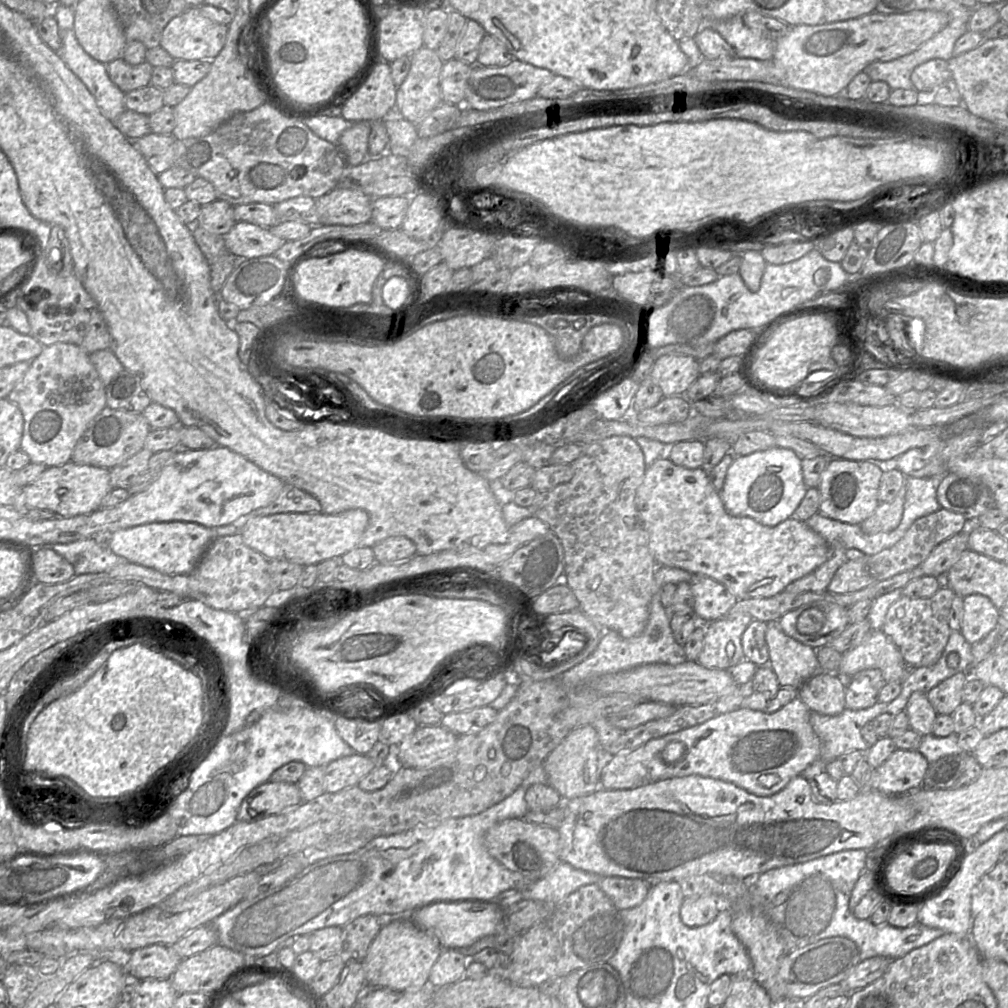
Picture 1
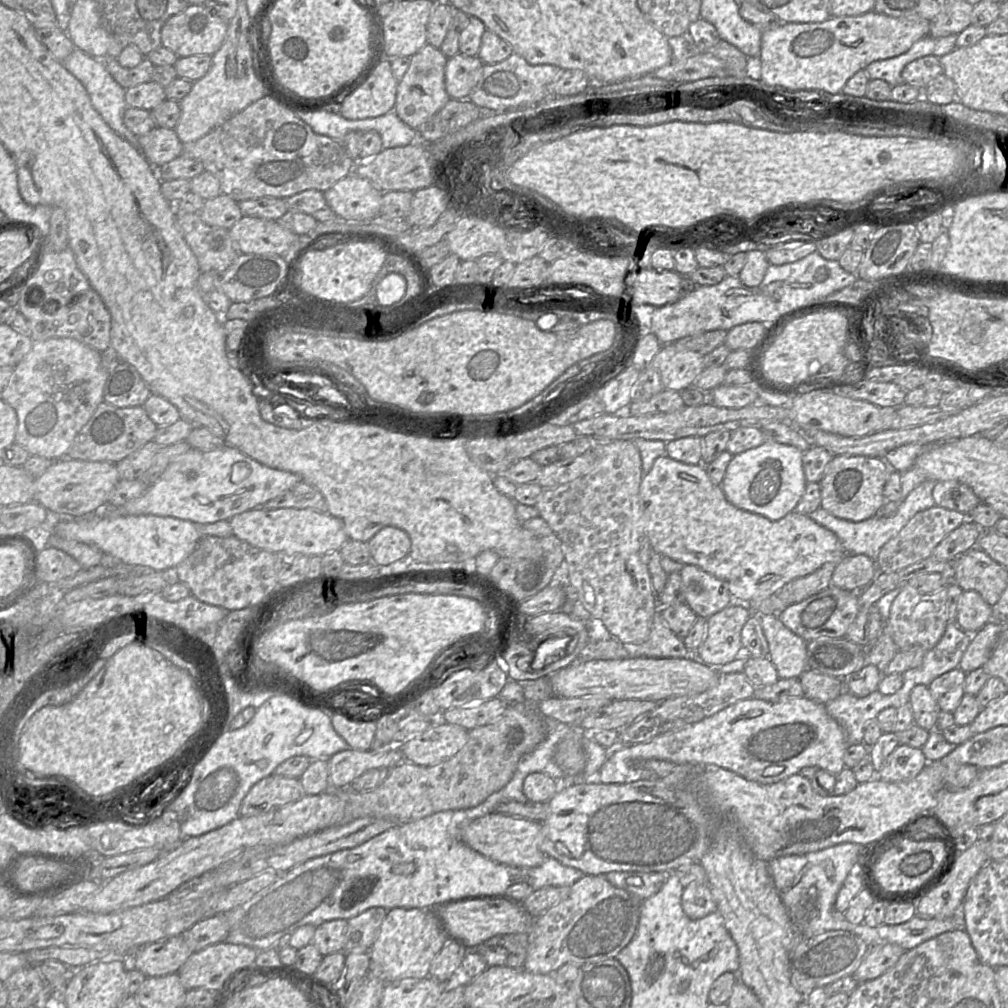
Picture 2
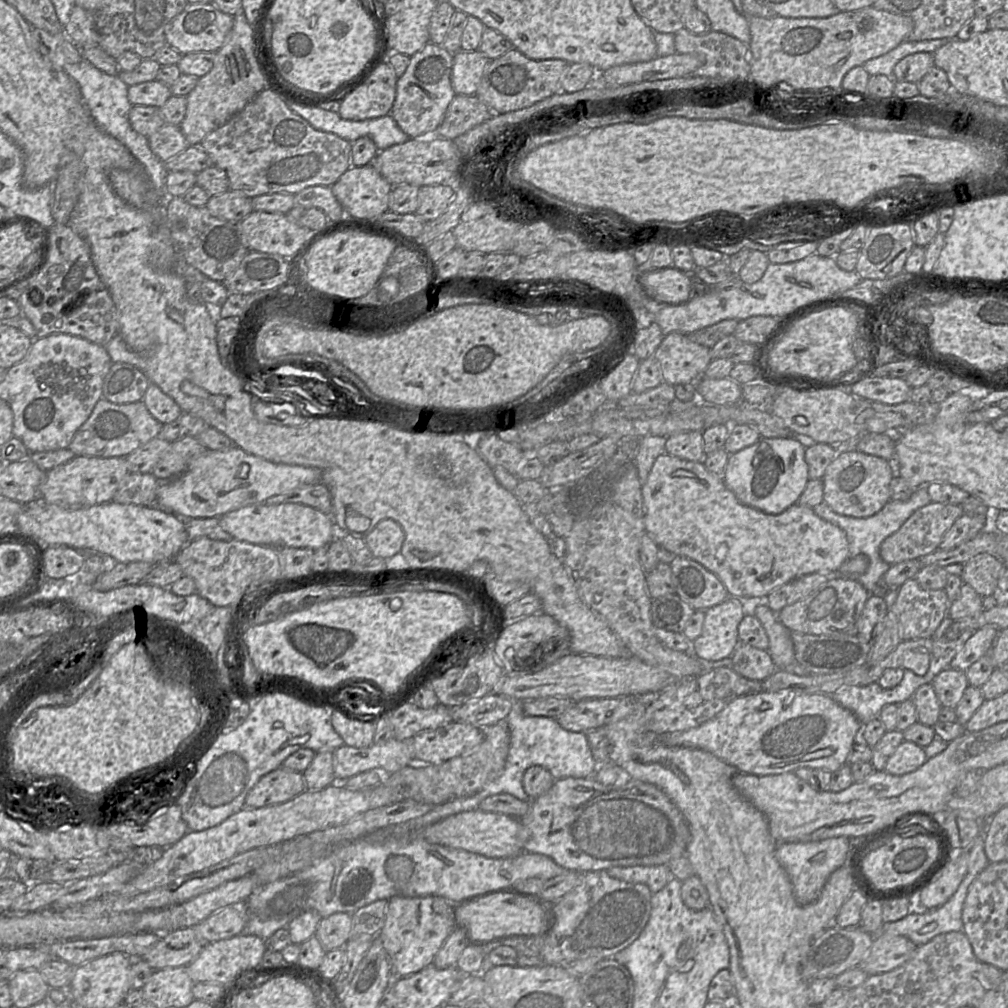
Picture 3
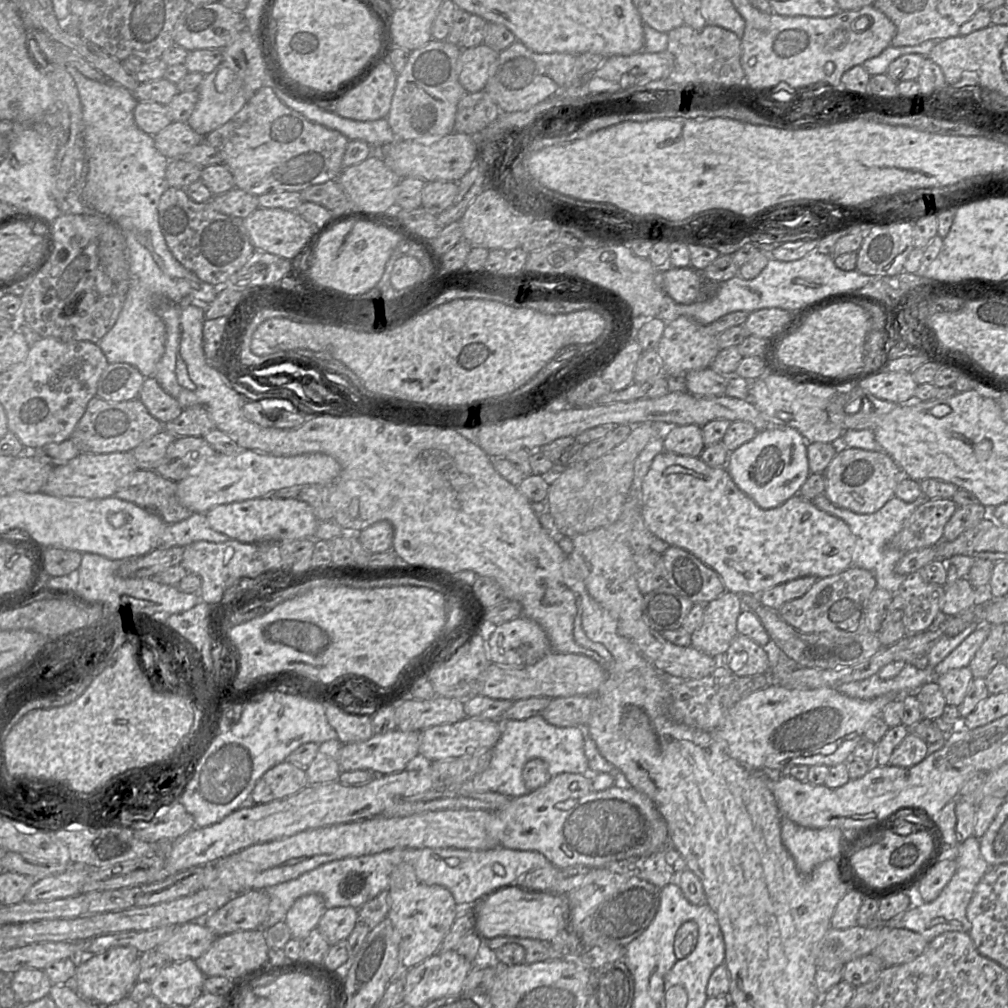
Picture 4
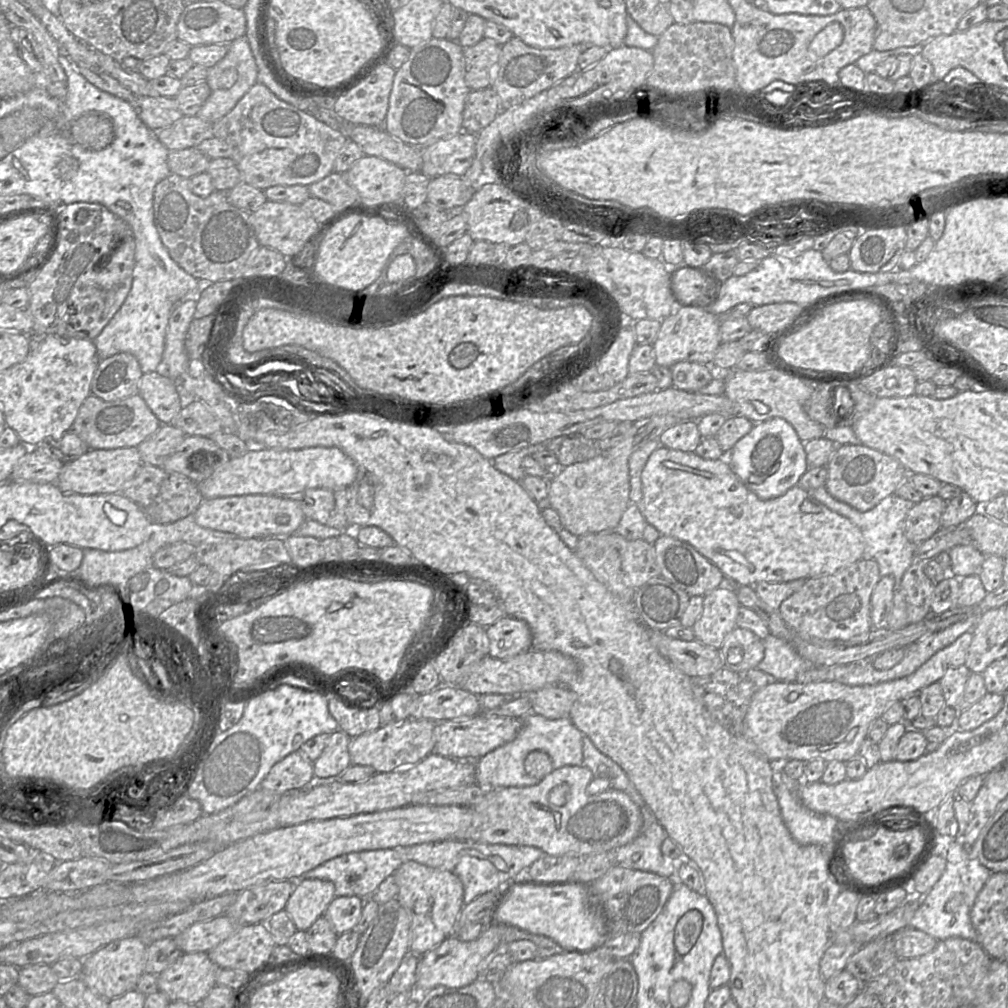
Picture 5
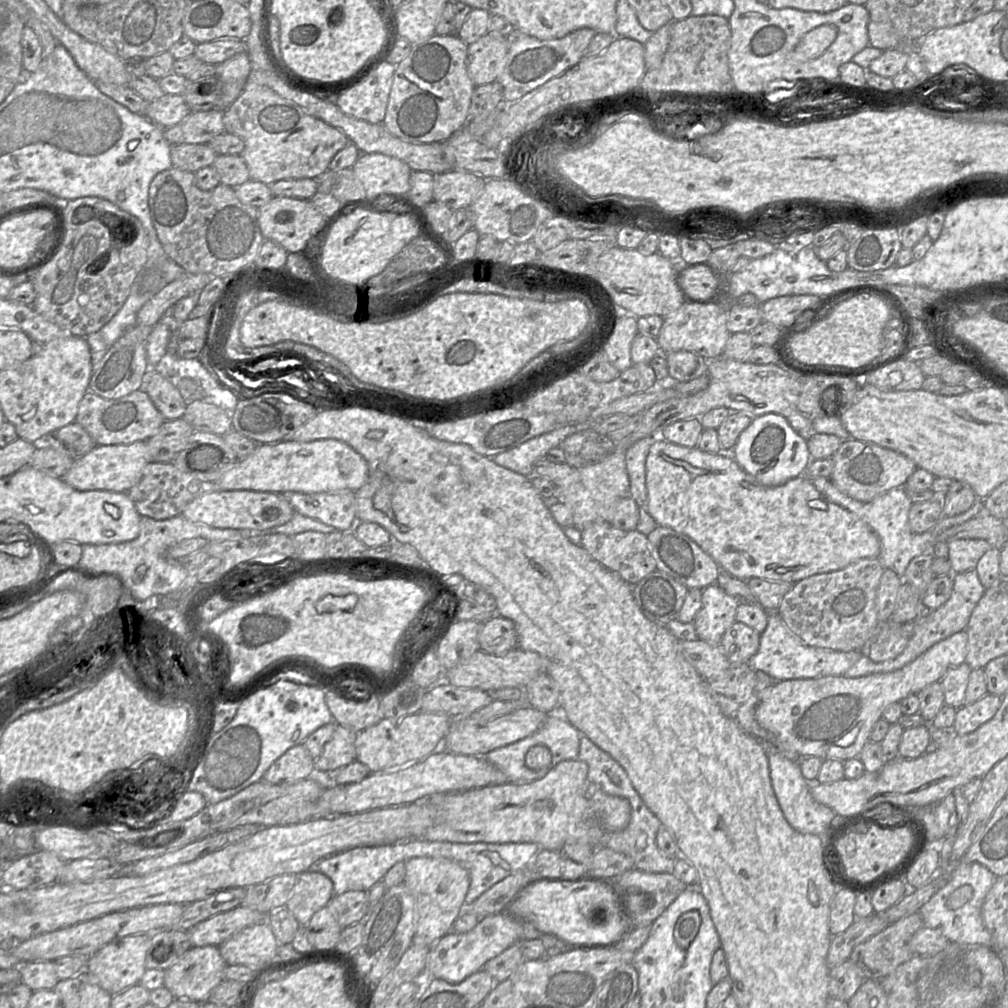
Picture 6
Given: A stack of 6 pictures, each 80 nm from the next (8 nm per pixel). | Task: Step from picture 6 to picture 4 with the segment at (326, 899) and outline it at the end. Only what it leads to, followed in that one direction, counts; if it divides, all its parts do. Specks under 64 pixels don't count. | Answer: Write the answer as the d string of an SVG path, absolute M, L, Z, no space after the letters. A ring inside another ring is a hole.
M306 894L294 902L284 921L289 927L292 937L302 940L318 926L325 911L325 901L320 894Z

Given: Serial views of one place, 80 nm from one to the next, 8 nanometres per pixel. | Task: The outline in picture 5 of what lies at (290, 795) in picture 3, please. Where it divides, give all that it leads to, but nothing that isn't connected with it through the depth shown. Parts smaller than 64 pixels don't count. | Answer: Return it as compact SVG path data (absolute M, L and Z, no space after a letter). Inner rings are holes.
M295 751L276 763L260 788L284 795L291 790L300 790L315 783L313 762L310 762L300 751Z

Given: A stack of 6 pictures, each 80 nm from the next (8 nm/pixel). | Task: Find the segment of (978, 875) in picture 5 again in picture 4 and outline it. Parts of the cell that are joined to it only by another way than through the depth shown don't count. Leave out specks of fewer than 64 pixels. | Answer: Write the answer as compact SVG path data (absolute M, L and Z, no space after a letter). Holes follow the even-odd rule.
M973 834L959 844L956 858L957 869L951 880L943 888L940 895L932 902L925 902L919 907L907 909L902 914L884 922L889 928L905 928L922 935L928 942L945 932L969 933L971 924L966 916L966 909L974 893L974 889L984 874L994 866L990 866L981 854L981 843Z

